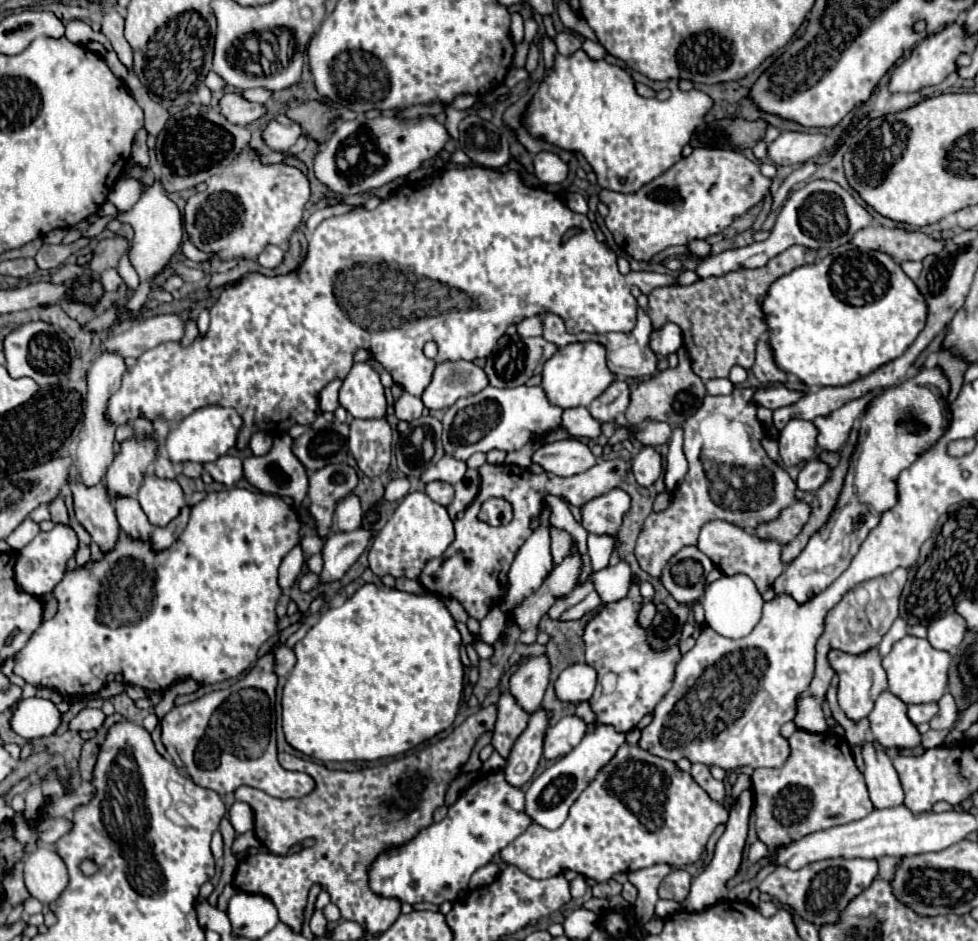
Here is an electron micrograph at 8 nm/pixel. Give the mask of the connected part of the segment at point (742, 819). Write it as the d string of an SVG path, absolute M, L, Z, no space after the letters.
M746 788L738 800L734 802L732 810L730 810L730 820L726 822L726 830L724 834L720 836L718 844L716 844L716 852L714 852L714 858L710 862L710 866L698 876L692 880L692 888L690 888L690 894L686 896L686 900L682 902L682 908L684 910L690 910L690 912L696 912L696 910L704 910L704 908L710 908L722 900L728 898L728 890L726 890L726 882L738 872L740 868L740 860L742 860L742 850L744 850L744 844L746 844L746 832L748 832L748 818L750 818L750 812L752 812L752 790Z

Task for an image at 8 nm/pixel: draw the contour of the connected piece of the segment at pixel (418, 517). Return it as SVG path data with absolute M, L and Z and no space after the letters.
M412 492L400 500L392 518L376 534L372 548L368 552L370 570L376 576L384 576L388 572L394 578L406 576L410 580L416 580L426 562L438 558L452 544L452 540L454 524L448 516L448 510L438 502L430 500L426 492Z

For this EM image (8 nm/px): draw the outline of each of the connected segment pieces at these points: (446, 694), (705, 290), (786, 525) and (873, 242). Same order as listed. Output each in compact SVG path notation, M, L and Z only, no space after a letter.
M364 584L350 600L346 600L338 608L328 608L326 612L320 614L318 622L310 628L310 632L294 646L296 652L296 666L292 668L288 682L284 686L282 694L282 728L286 742L296 748L298 752L316 758L316 760L362 760L362 762L372 762L380 758L390 758L404 754L418 744L430 740L432 736L448 730L454 724L462 690L464 690L464 666L460 662L460 632L456 628L456 622L452 620L444 600L436 594L412 594L412 592L400 592L394 588L386 586L374 586L374 584Z
M792 246L782 254L774 256L766 266L756 270L738 270L728 272L724 276L710 276L706 280L698 280L690 286L666 286L656 288L648 296L648 316L652 320L654 330L662 330L666 322L674 322L684 332L684 346L690 352L694 372L706 382L710 378L728 376L734 364L744 366L746 370L754 364L756 342L760 334L768 330L764 322L762 302L766 290L780 276L792 272L798 266L812 264L814 252L804 246Z
M796 500L792 506L784 508L778 514L778 518L760 524L754 530L754 534L760 540L776 540L776 542L782 542L786 546L786 544L790 544L800 534L802 526L810 518L810 512L812 512L812 506L808 502Z
M868 226L852 238L852 244L856 244L860 250L882 250L896 262L908 262L924 260L930 254L942 252L948 246L948 240L934 240L932 236L918 230L912 232L906 228Z

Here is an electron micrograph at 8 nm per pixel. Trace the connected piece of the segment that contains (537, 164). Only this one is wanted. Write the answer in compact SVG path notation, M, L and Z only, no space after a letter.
M552 152L534 154L534 174L544 184L560 184L568 174L568 166Z

